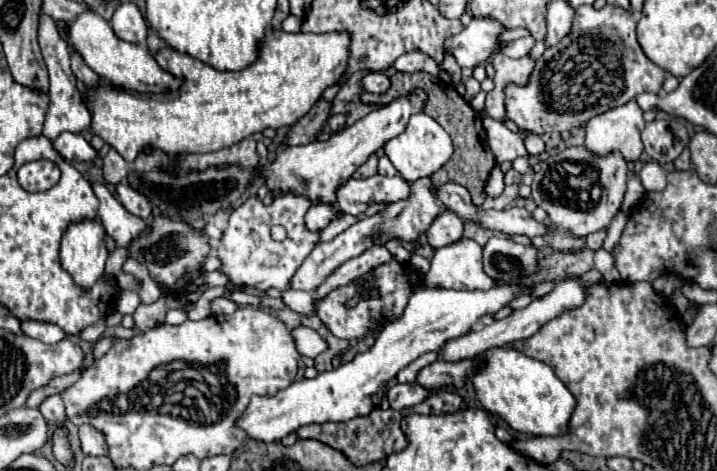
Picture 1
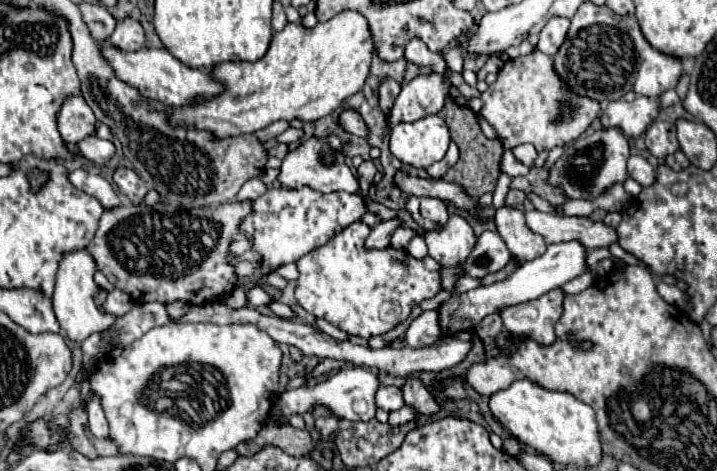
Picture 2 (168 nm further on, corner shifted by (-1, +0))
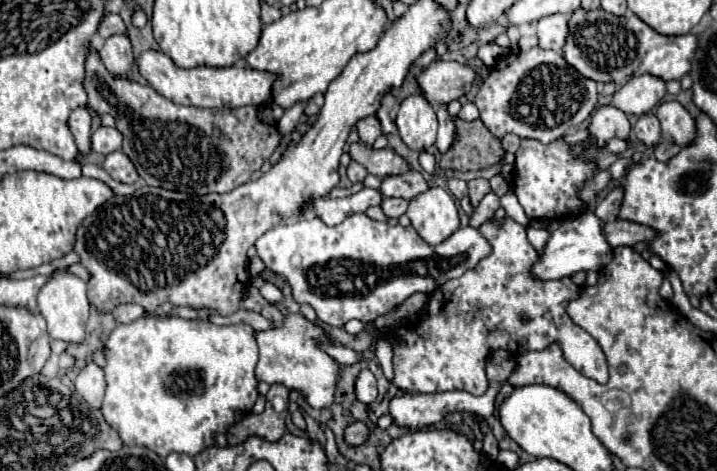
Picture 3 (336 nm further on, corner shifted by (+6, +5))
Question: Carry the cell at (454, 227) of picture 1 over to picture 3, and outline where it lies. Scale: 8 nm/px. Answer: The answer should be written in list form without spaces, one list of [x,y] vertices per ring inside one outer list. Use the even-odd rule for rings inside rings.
[[[409,169],[401,175],[387,175],[381,179],[381,193],[385,197],[403,197],[413,199],[413,195],[419,195],[421,191],[427,191],[429,185],[423,179],[423,175],[415,169]]]

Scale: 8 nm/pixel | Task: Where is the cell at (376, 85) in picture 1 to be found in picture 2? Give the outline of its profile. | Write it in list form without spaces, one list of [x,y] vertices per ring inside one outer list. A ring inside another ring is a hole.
[[[384,78],[378,86],[378,94],[380,94],[380,108],[384,110],[384,114],[388,114],[388,110],[392,108],[396,96],[400,94],[400,84],[392,78]]]

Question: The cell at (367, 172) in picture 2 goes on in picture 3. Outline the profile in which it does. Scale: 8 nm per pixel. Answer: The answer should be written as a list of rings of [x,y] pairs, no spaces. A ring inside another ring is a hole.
[[[353,161],[349,163],[349,167],[347,167],[347,177],[349,177],[351,183],[359,183],[359,181],[363,181],[365,175],[367,175],[365,167],[361,167],[359,163],[353,163]]]

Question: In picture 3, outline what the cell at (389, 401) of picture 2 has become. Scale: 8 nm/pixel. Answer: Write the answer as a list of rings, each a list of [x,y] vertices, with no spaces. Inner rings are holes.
[[[363,369],[355,379],[355,397],[361,403],[373,403],[377,399],[377,379],[369,369]]]

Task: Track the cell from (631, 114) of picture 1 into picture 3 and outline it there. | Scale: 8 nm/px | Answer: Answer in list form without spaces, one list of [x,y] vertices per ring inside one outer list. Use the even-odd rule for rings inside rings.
[[[635,75],[631,77],[615,95],[613,105],[625,113],[645,115],[657,107],[665,97],[665,81],[655,75]]]

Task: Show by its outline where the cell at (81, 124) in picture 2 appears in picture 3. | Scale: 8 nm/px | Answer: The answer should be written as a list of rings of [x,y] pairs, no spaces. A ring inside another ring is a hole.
[[[87,107],[73,111],[73,115],[69,117],[69,129],[75,137],[79,153],[89,155],[91,153],[91,115]]]

